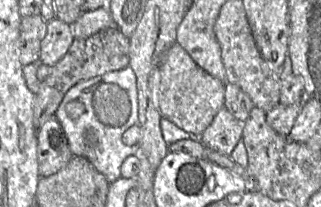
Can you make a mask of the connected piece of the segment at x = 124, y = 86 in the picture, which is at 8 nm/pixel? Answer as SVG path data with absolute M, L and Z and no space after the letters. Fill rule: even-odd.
M130 66L77 83L65 94L55 116L65 131L73 155L88 159L110 183L121 178L121 166L124 160L139 154L139 144L128 146L122 140L124 132L139 122L136 75ZM72 101L77 101L85 107L84 112L77 119L71 119L67 114L66 107Z

